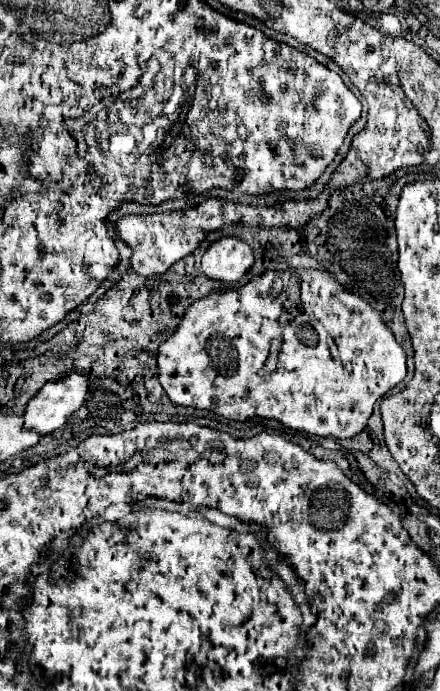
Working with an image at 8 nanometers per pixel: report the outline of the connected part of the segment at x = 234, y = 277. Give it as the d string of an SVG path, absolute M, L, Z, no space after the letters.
M234 236L216 240L202 256L202 272L212 280L230 284L240 282L252 264L252 250L248 250L248 244Z

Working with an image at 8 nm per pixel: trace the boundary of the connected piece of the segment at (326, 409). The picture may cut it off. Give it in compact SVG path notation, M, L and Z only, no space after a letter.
M286 270L256 276L240 290L210 292L196 300L178 330L160 346L158 368L158 380L174 404L210 410L236 422L260 416L316 436L352 438L366 426L376 400L406 378L406 354L380 314L344 290L332 274Z

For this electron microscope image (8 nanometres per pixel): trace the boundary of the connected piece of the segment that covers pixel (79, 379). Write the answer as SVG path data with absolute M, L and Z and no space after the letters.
M70 372L60 380L46 382L40 392L28 402L26 424L36 432L50 434L62 428L68 418L84 404L88 392L88 378L78 372Z

